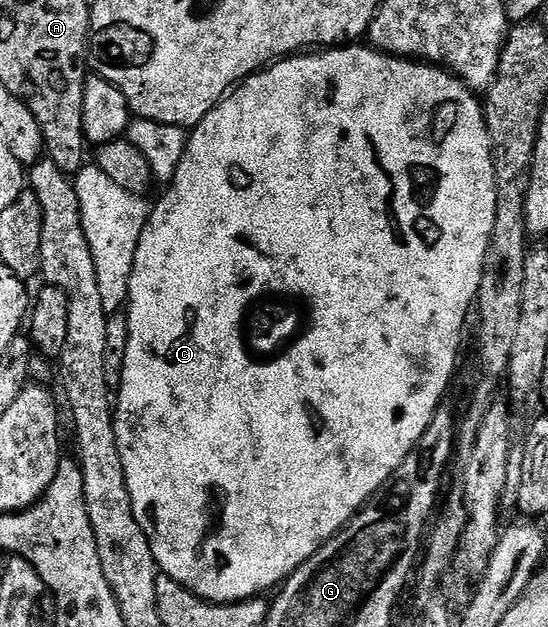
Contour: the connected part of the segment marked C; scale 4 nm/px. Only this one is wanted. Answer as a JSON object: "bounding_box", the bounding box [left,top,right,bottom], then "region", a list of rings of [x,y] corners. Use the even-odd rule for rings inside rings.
{"bounding_box":[112,43,496,605],"region":[[[345,43],[345,44],[343,44],[343,45],[341,45],[341,46],[339,46],[339,47],[328,47],[328,48],[325,48],[325,49],[324,49],[324,50],[323,50],[323,51],[308,51],[308,52],[305,52],[305,53],[304,53],[304,54],[303,54],[303,55],[293,55],[293,56],[291,56],[291,57],[286,57],[286,58],[283,58],[283,59],[281,59],[281,60],[279,60],[279,61],[277,61],[277,62],[275,62],[275,63],[273,63],[273,64],[271,64],[271,65],[269,65],[269,66],[267,66],[267,67],[265,67],[265,68],[263,68],[263,69],[261,69],[261,70],[260,70],[260,72],[258,72],[258,73],[254,73],[254,74],[252,74],[252,76],[251,76],[251,77],[247,77],[247,78],[246,78],[246,79],[245,79],[245,81],[241,81],[241,82],[240,82],[240,84],[239,84],[239,85],[237,85],[237,86],[236,86],[236,88],[235,88],[235,89],[233,89],[233,90],[232,90],[232,92],[231,92],[231,93],[229,93],[229,94],[228,94],[228,96],[227,96],[227,97],[225,97],[225,98],[224,98],[224,100],[223,100],[223,101],[221,101],[221,102],[220,102],[220,104],[219,104],[219,105],[215,105],[215,106],[214,106],[214,108],[213,108],[213,109],[212,109],[212,110],[211,110],[211,111],[210,111],[210,115],[206,115],[206,119],[202,119],[202,123],[198,123],[198,124],[197,124],[197,125],[196,125],[196,127],[195,127],[195,129],[193,129],[193,130],[191,130],[191,132],[189,132],[189,133],[188,133],[188,142],[187,142],[187,143],[186,143],[186,151],[185,151],[185,152],[184,152],[184,154],[183,154],[183,155],[182,155],[182,163],[178,163],[178,171],[177,171],[177,172],[176,172],[176,174],[175,174],[175,175],[174,175],[174,179],[173,179],[173,180],[172,180],[172,181],[171,181],[171,182],[170,182],[170,184],[169,184],[169,185],[168,185],[168,186],[167,186],[167,188],[165,188],[165,189],[168,189],[168,190],[166,190],[166,191],[165,191],[165,193],[164,193],[164,198],[162,198],[162,199],[161,199],[161,201],[160,201],[160,202],[158,202],[158,203],[157,203],[157,205],[155,205],[155,204],[153,204],[153,205],[152,205],[152,206],[151,206],[151,209],[150,209],[150,212],[149,212],[149,214],[148,214],[148,222],[147,222],[147,223],[146,223],[146,227],[145,227],[145,228],[144,228],[144,230],[143,230],[143,231],[142,231],[142,239],[138,239],[138,251],[137,251],[137,252],[136,252],[136,254],[135,254],[135,255],[134,255],[134,271],[133,271],[133,272],[132,272],[132,274],[131,274],[131,275],[130,275],[130,291],[129,291],[129,292],[128,292],[128,304],[127,304],[127,306],[126,306],[126,312],[127,312],[127,315],[128,315],[128,323],[129,323],[129,345],[128,345],[128,346],[127,346],[127,347],[126,347],[126,355],[125,355],[125,365],[124,365],[124,366],[123,366],[123,367],[122,367],[122,371],[121,371],[121,383],[120,383],[120,385],[119,385],[119,388],[118,388],[118,392],[117,392],[117,393],[116,393],[116,394],[115,394],[115,397],[114,397],[114,416],[113,416],[113,419],[112,419],[112,422],[113,422],[113,423],[114,423],[114,431],[115,431],[115,432],[116,432],[116,446],[117,446],[117,447],[118,447],[118,455],[119,455],[119,456],[120,456],[120,458],[121,458],[121,459],[122,459],[122,471],[123,471],[123,472],[124,472],[124,474],[125,474],[125,475],[126,475],[126,487],[127,487],[127,488],[128,488],[128,490],[129,490],[129,491],[130,491],[130,503],[131,503],[131,504],[132,504],[132,506],[133,506],[133,507],[134,507],[134,519],[138,519],[138,527],[142,527],[142,531],[143,531],[143,532],[144,532],[144,534],[145,534],[145,535],[146,535],[146,539],[147,539],[147,540],[148,540],[148,542],[149,542],[149,543],[150,543],[150,551],[151,551],[151,552],[152,552],[152,554],[153,554],[153,555],[154,555],[154,559],[155,559],[155,560],[156,560],[156,568],[157,568],[157,570],[159,570],[159,572],[160,572],[160,573],[161,573],[161,574],[163,574],[163,576],[166,576],[166,577],[169,577],[169,578],[170,578],[170,579],[174,579],[174,580],[175,580],[175,581],[176,581],[176,582],[177,582],[177,583],[179,583],[179,585],[181,585],[181,586],[182,586],[182,587],[186,587],[186,588],[187,588],[187,589],[188,589],[188,590],[190,590],[190,591],[191,591],[191,593],[196,593],[196,594],[197,594],[197,595],[199,595],[199,596],[200,596],[200,597],[201,597],[201,599],[203,599],[203,600],[204,600],[204,601],[210,601],[210,602],[213,602],[213,603],[215,603],[215,604],[217,604],[217,605],[230,605],[230,604],[232,604],[232,602],[234,602],[234,601],[250,601],[250,600],[253,600],[253,599],[256,599],[256,598],[259,598],[259,597],[260,597],[260,596],[261,596],[261,595],[264,595],[264,592],[266,592],[266,591],[267,591],[267,589],[272,589],[272,588],[273,588],[273,589],[272,589],[272,590],[275,590],[275,589],[276,589],[276,588],[277,588],[277,587],[280,587],[280,586],[283,586],[283,584],[284,584],[284,582],[285,582],[285,581],[287,581],[287,580],[288,580],[288,578],[289,578],[289,577],[291,577],[291,575],[292,575],[292,572],[294,572],[294,571],[295,571],[295,569],[297,569],[297,568],[298,568],[298,567],[302,567],[302,563],[306,563],[306,562],[307,562],[307,561],[308,561],[308,560],[310,560],[310,559],[311,559],[311,557],[312,557],[312,556],[314,556],[314,554],[316,554],[316,552],[317,552],[317,551],[318,551],[318,550],[319,550],[319,549],[320,549],[320,548],[322,548],[322,547],[323,547],[323,545],[325,545],[325,543],[326,543],[326,542],[327,542],[327,541],[328,541],[328,540],[329,540],[329,539],[331,539],[331,538],[332,538],[332,536],[334,536],[334,534],[336,534],[336,533],[339,533],[339,532],[340,532],[340,530],[341,530],[341,529],[343,529],[343,528],[344,528],[344,526],[345,526],[345,525],[347,525],[347,524],[348,524],[348,522],[349,522],[349,521],[351,521],[351,520],[352,520],[352,518],[353,518],[353,517],[355,517],[355,516],[356,516],[356,514],[357,514],[357,513],[359,513],[359,512],[360,512],[360,510],[361,510],[361,509],[363,509],[363,508],[364,508],[364,505],[365,505],[365,504],[366,504],[366,502],[367,502],[367,501],[368,501],[368,500],[370,500],[370,499],[371,499],[371,498],[372,498],[372,496],[373,496],[373,495],[374,495],[374,494],[376,494],[376,493],[377,493],[377,492],[378,492],[378,491],[379,491],[379,490],[380,490],[380,488],[381,488],[381,487],[383,487],[383,486],[384,486],[384,485],[385,485],[385,483],[387,483],[387,482],[388,482],[388,480],[389,480],[389,479],[391,479],[391,478],[392,478],[392,476],[393,476],[393,475],[394,475],[394,471],[398,471],[398,467],[399,467],[399,466],[400,466],[400,465],[401,465],[401,464],[402,464],[402,462],[404,462],[404,460],[405,460],[405,459],[406,459],[406,455],[410,455],[410,451],[411,451],[411,450],[412,450],[412,449],[413,449],[413,448],[414,448],[414,446],[416,446],[416,444],[418,444],[418,442],[420,442],[420,440],[421,440],[421,439],[422,439],[422,435],[423,435],[423,434],[424,434],[424,432],[426,432],[426,430],[427,430],[427,429],[428,429],[428,428],[429,428],[429,427],[430,427],[430,419],[434,419],[434,415],[435,415],[435,414],[436,414],[436,408],[437,408],[437,407],[438,407],[438,406],[440,406],[440,404],[441,404],[441,403],[442,403],[442,402],[443,402],[443,401],[444,401],[444,400],[445,400],[445,397],[444,397],[444,392],[446,392],[446,391],[447,391],[447,389],[448,389],[448,384],[450,384],[450,383],[451,383],[451,381],[452,381],[452,376],[454,376],[454,375],[455,375],[455,373],[456,373],[456,360],[458,360],[458,359],[459,359],[459,357],[460,357],[460,340],[462,340],[462,339],[463,339],[463,337],[464,337],[464,324],[466,324],[466,323],[467,323],[467,321],[468,321],[468,312],[470,312],[470,311],[471,311],[471,309],[472,309],[472,312],[473,312],[473,309],[474,309],[474,306],[475,306],[475,305],[476,305],[476,296],[477,296],[477,295],[479,295],[479,294],[480,294],[480,284],[481,284],[481,283],[482,283],[482,275],[483,275],[483,274],[484,274],[484,264],[485,264],[485,263],[486,263],[486,251],[487,251],[487,250],[488,250],[488,248],[489,248],[489,247],[490,247],[490,235],[491,235],[491,234],[492,234],[492,232],[493,232],[493,231],[494,231],[494,215],[495,215],[495,214],[496,214],[496,180],[495,180],[495,179],[494,179],[494,163],[493,163],[493,162],[492,162],[492,140],[491,140],[491,139],[490,139],[490,131],[489,131],[489,130],[488,130],[488,124],[487,124],[487,123],[486,123],[486,119],[485,119],[485,118],[484,118],[484,107],[483,107],[483,104],[482,104],[482,101],[481,101],[481,98],[480,98],[480,97],[479,97],[479,96],[477,96],[477,94],[476,94],[476,93],[475,93],[475,92],[473,92],[473,90],[471,90],[471,89],[469,89],[469,88],[468,88],[468,86],[467,86],[467,85],[465,85],[465,84],[464,84],[464,82],[463,82],[463,81],[461,81],[461,80],[460,80],[460,78],[459,78],[459,77],[457,77],[457,76],[456,76],[456,74],[455,74],[455,73],[453,73],[453,72],[451,72],[451,71],[449,71],[449,70],[447,70],[447,69],[445,69],[445,68],[443,68],[443,67],[441,67],[441,66],[439,66],[439,65],[434,65],[434,64],[431,64],[431,63],[425,63],[425,62],[423,62],[423,61],[421,61],[421,60],[419,60],[419,59],[409,59],[409,58],[406,58],[406,57],[393,57],[393,56],[392,56],[392,54],[390,54],[390,53],[382,53],[382,52],[380,52],[380,50],[378,50],[378,49],[374,49],[374,48],[372,48],[372,46],[371,46],[371,44],[368,44],[368,43]],[[276,293],[304,293],[304,297],[308,297],[308,305],[307,305],[307,306],[306,306],[306,309],[307,309],[307,312],[312,312],[312,315],[310,315],[310,319],[308,319],[308,317],[307,317],[307,314],[306,314],[306,313],[305,313],[305,310],[304,310],[304,309],[303,309],[303,308],[302,308],[302,306],[300,306],[300,304],[299,304],[299,303],[297,303],[297,302],[296,302],[296,301],[288,301],[288,297],[276,297]]]}

